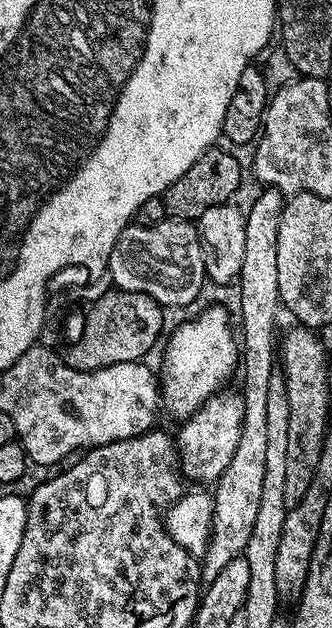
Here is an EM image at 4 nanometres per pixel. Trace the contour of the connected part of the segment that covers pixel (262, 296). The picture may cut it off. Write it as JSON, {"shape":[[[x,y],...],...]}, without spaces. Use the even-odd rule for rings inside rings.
{"shape":[[[265,188],[264,193],[260,193],[256,197],[256,202],[252,206],[247,206],[246,209],[246,248],[244,258],[242,258],[242,271],[238,278],[238,286],[240,285],[240,325],[238,321],[238,329],[242,334],[242,373],[244,369],[244,389],[242,388],[242,396],[244,399],[244,415],[242,417],[242,436],[238,439],[238,447],[234,451],[234,455],[230,458],[230,464],[227,465],[226,471],[222,471],[222,475],[214,483],[214,492],[212,493],[212,502],[214,503],[214,523],[210,531],[210,543],[206,547],[202,558],[200,567],[201,582],[207,583],[214,579],[214,575],[222,572],[222,567],[226,567],[226,563],[230,563],[230,559],[241,556],[243,554],[246,543],[250,543],[250,530],[254,527],[254,518],[258,515],[258,502],[262,496],[262,478],[266,472],[266,442],[267,442],[267,428],[266,428],[266,398],[267,392],[270,391],[270,375],[274,371],[274,364],[276,357],[274,348],[277,346],[278,339],[276,337],[276,316],[282,313],[282,306],[280,303],[280,292],[278,291],[278,223],[282,219],[282,211],[284,210],[284,203],[286,200],[285,194],[278,192],[276,189]]]}

